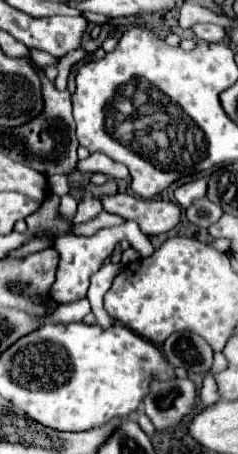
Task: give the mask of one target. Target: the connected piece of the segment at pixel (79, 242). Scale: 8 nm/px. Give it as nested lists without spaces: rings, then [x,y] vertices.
[[[124,222],[120,226],[112,226],[112,228],[102,228],[98,230],[94,236],[76,236],[66,234],[55,239],[54,248],[60,254],[60,264],[56,270],[56,280],[52,284],[50,296],[56,304],[68,304],[74,300],[80,300],[86,296],[86,290],[90,286],[90,276],[100,270],[100,266],[104,264],[104,260],[112,254],[114,246],[120,244],[124,238],[136,238],[136,250],[142,256],[150,256],[154,252],[154,246],[150,244],[148,236],[140,232],[136,222]]]

